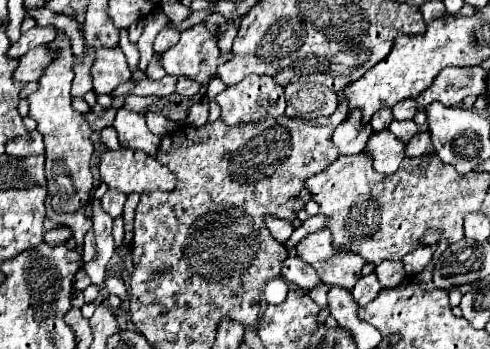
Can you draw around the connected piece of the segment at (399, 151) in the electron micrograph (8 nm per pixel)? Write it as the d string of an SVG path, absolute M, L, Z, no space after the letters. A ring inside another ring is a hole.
M388 130L372 132L372 138L366 144L364 152L374 156L374 170L382 174L392 174L398 170L398 164L406 156L406 142L402 142Z

